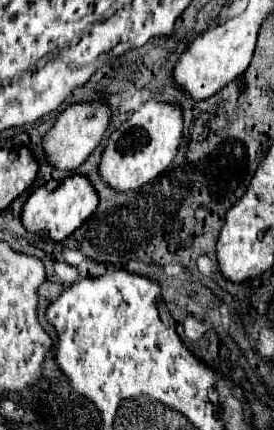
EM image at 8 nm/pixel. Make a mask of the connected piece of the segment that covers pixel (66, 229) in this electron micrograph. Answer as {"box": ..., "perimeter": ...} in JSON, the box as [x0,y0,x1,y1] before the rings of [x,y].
{"box":[21,174,99,242],"perimeter":[[[73,174],[61,182],[47,182],[45,186],[33,190],[33,194],[23,206],[21,220],[29,232],[37,232],[37,234],[47,232],[51,240],[61,242],[73,230],[77,230],[87,218],[91,218],[97,206],[99,206],[99,192],[95,190],[93,182],[83,174]]]}

